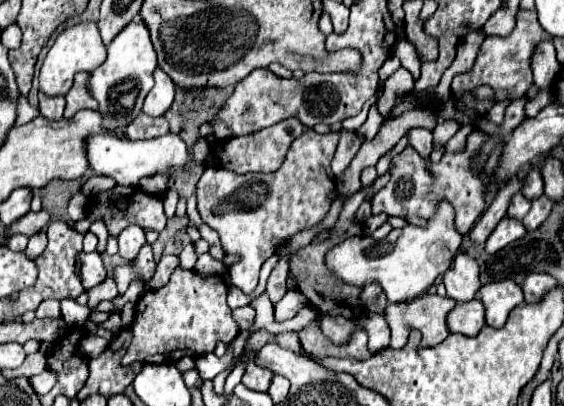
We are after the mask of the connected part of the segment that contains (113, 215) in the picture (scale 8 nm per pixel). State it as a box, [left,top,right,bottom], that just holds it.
[70,188,166,236]

